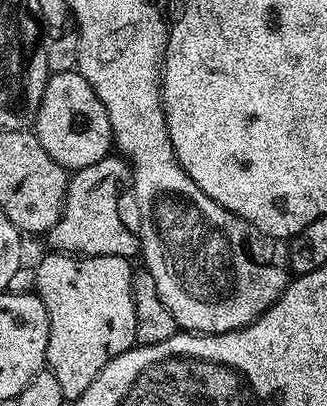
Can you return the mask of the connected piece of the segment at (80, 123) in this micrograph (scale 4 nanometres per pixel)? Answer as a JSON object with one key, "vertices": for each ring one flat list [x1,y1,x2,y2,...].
{"vertices":[[76,69,50,74,43,101,37,110,35,134,49,156,70,172,95,165,95,161,106,158,114,146,107,109,103,101,95,97,95,89,87,85,85,78]]}

